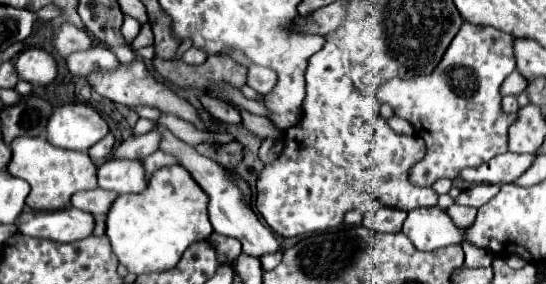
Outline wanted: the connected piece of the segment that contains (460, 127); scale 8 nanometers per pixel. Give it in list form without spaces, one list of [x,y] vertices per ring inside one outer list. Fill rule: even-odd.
[[[464,22],[456,40],[446,50],[442,64],[430,76],[388,80],[378,88],[374,94],[378,102],[390,104],[394,114],[408,120],[416,134],[426,140],[428,152],[424,160],[414,164],[414,172],[410,172],[414,184],[432,186],[438,178],[454,180],[462,168],[480,166],[508,152],[508,128],[518,114],[506,114],[502,110],[500,86],[514,68],[514,36]]]

